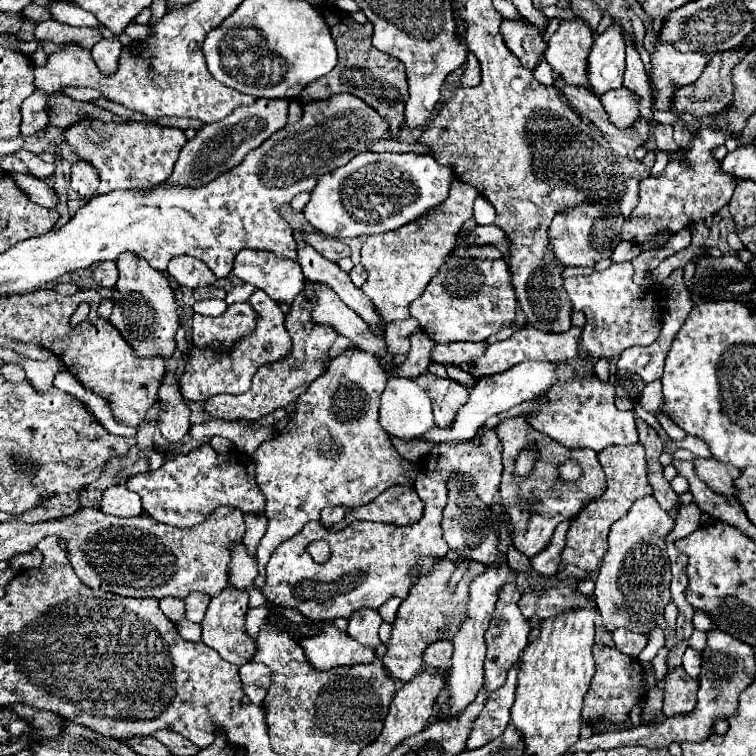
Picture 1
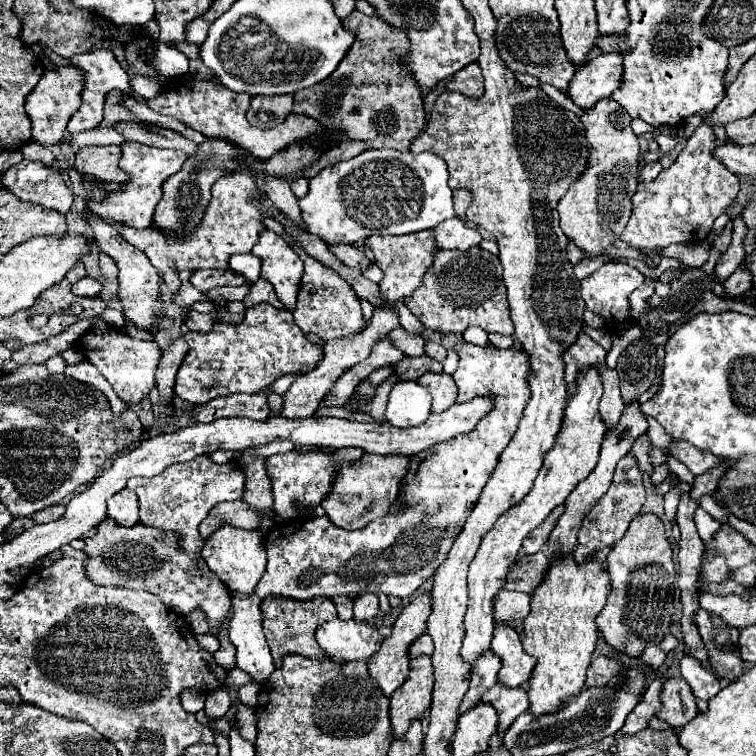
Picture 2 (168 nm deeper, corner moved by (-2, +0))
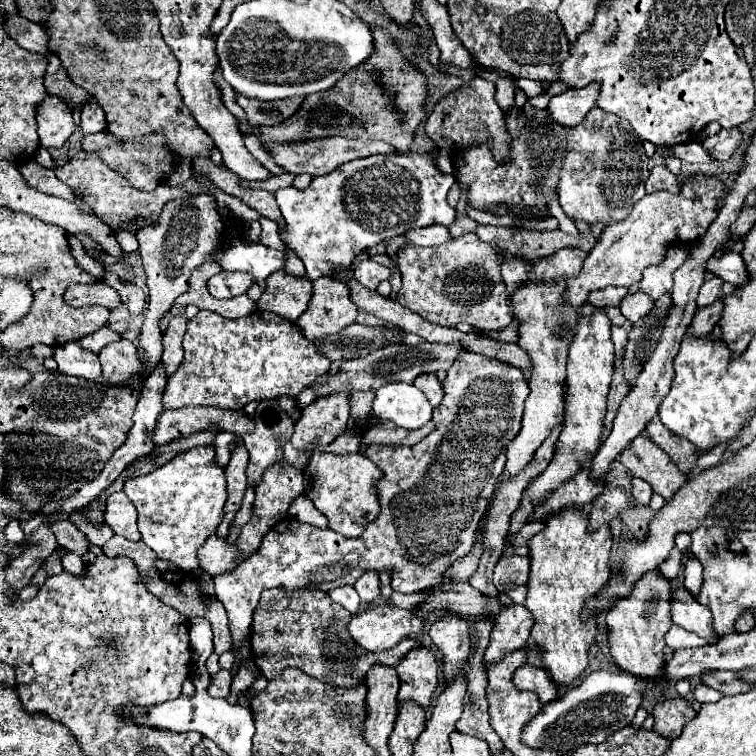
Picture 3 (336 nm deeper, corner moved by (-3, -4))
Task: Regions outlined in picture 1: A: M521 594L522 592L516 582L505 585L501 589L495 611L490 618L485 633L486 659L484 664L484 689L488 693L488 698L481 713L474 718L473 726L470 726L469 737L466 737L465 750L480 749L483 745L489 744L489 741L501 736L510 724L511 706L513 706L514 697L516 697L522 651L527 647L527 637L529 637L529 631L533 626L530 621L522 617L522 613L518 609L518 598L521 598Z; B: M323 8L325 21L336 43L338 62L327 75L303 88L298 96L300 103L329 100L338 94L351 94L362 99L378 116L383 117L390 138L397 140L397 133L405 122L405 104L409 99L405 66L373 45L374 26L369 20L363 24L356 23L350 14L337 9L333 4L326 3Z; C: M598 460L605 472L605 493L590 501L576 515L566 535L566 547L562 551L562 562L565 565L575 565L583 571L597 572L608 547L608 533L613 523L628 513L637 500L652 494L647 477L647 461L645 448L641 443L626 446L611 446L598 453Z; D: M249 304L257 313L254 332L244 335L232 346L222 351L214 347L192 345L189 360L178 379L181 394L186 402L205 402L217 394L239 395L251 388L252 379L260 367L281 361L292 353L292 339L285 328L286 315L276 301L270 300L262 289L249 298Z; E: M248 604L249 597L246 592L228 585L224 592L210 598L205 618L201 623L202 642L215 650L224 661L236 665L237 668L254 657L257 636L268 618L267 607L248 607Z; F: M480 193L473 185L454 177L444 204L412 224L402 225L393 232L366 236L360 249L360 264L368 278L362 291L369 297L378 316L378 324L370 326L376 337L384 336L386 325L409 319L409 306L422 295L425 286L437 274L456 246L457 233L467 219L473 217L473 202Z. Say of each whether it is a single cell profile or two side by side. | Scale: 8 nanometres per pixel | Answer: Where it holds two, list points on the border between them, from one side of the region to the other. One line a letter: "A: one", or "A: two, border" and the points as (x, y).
A: two, border (517, 670), (511, 669), (506, 674), (504, 683), (488, 694)
B: one
C: one
D: one
E: two, border (248, 607), (244, 619), (244, 632), (254, 642)
F: one

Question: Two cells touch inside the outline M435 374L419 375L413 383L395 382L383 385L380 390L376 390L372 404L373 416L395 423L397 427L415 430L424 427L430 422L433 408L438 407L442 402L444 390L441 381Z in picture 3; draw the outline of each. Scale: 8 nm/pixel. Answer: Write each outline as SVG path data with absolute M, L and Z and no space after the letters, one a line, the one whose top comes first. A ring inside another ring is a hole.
M435 374L419 375L416 377L413 385L420 389L432 408L438 407L442 402L442 396L444 396L444 390L442 389L441 381L438 381L438 378Z
M395 382L376 390L372 410L375 418L415 430L430 422L433 408L413 383Z

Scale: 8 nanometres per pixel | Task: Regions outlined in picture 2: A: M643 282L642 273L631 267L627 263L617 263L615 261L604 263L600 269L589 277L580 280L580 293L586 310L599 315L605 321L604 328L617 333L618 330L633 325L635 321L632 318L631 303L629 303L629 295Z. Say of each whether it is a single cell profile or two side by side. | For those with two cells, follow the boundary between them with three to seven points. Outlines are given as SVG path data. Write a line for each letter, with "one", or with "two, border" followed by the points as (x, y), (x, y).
A: one

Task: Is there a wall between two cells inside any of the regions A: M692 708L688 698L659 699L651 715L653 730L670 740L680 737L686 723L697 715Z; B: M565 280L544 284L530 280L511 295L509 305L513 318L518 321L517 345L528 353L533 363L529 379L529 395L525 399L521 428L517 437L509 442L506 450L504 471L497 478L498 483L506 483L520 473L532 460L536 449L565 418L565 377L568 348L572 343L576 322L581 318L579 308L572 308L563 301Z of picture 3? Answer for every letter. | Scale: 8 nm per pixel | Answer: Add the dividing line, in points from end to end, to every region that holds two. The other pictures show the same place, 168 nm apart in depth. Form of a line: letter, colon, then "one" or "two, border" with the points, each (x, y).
A: one
B: one

